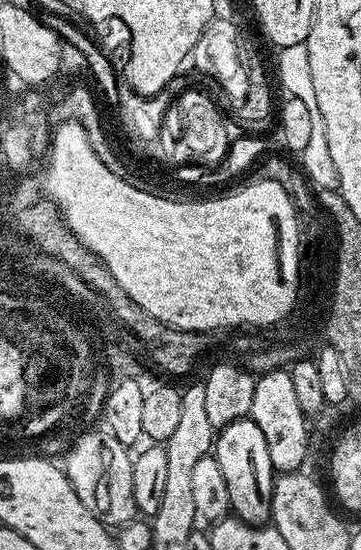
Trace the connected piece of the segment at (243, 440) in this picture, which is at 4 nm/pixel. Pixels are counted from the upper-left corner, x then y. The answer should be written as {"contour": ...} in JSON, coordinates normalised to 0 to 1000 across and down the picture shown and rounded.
{"contour":[[[687,756],[654,764],[601,784],[587,824],[609,844],[632,885],[632,909],[645,940],[690,956],[740,955],[751,947],[748,925],[765,856],[753,829],[742,829],[742,805],[731,802],[731,785],[720,785],[720,778],[709,778],[709,771]]]}

